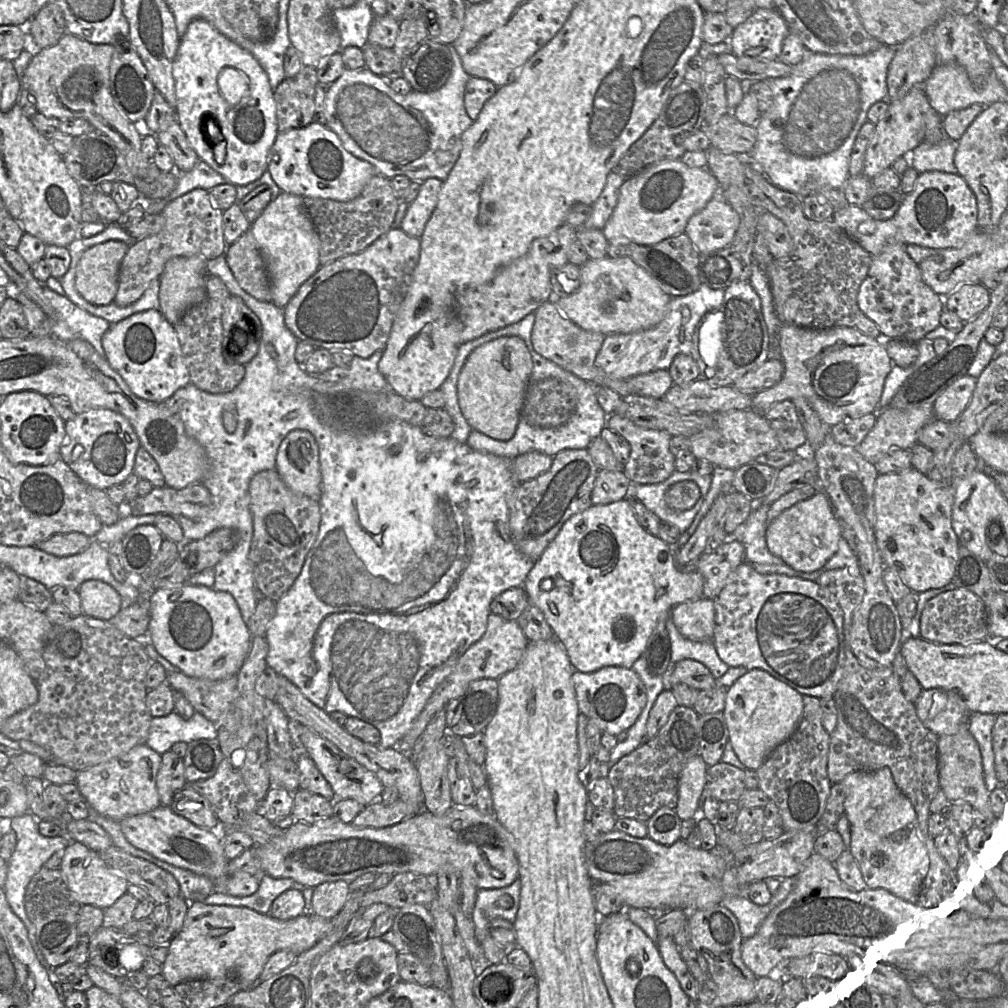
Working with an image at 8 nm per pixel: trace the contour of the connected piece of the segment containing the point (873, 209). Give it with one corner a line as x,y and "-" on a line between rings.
872,185
871,192
861,208
875,220
889,220
895,216
905,196
900,190

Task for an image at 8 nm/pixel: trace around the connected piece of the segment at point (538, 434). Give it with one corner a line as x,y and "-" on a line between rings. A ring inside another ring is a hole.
525,343
532,357
533,370
531,381
540,381
547,378
556,378
571,384
577,391
577,407
574,414
562,426
553,428
542,428
530,425
524,418
520,418
516,432
509,440
496,440
481,432
472,430
467,439
469,447
476,451
485,452
497,456
513,459
516,456
530,452
540,451
551,457
566,449
584,449
589,446
592,440
599,437
607,423
607,415
600,406
595,391
595,385
587,382
575,374
563,369
556,363
538,354
534,348
530,351
529,344

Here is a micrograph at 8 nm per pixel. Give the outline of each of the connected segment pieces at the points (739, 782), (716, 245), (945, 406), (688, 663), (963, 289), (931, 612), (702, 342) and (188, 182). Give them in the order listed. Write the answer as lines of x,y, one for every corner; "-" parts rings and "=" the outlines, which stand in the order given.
721,761
708,767
705,792
721,802
737,802
747,790
745,776
746,770
=
715,198
691,216
685,234
700,254
708,254
727,247
735,238
740,218
732,206
=
966,374
946,388
934,402
935,417
948,423
955,421
968,406
976,384
977,379
=
684,659
674,664
665,676
665,681
666,688
684,683
698,690
706,690
718,685
711,671
702,663
692,659
=
982,284
961,285
945,297
946,309
966,323
983,312
990,303
990,293
=
957,588
930,599
920,619
921,638
939,644
981,643
988,638
987,608
973,592
=
720,309
709,312
698,327
699,353
708,366
713,366
722,351
722,317
=
198,160
190,171
178,173
177,185
167,199
168,201
175,199
197,188
209,191
213,187
225,183
227,181
221,174
213,170
204,161

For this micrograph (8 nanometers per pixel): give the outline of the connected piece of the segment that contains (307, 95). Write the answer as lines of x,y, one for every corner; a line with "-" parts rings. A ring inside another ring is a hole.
303,66
300,72
291,78
285,78
274,90
278,132
302,128
313,122
315,88
318,84
316,68

